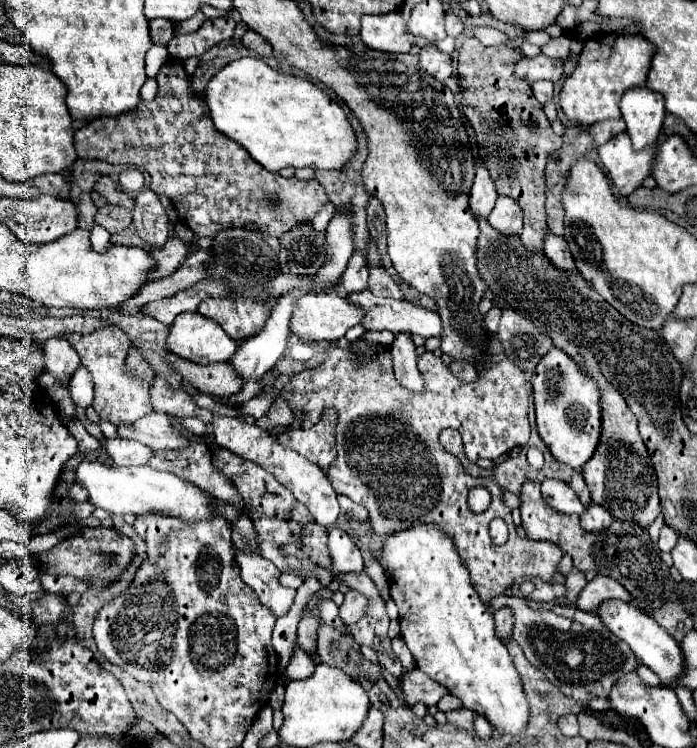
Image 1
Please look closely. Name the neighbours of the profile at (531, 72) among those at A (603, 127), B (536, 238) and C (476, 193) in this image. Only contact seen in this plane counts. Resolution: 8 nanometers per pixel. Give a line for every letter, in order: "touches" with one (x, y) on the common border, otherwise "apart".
A: apart
B: touches (516, 76)
C: apart

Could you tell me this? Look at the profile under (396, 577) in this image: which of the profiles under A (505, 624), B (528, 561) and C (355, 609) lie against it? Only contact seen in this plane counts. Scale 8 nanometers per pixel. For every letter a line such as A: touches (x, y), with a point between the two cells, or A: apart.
A: touches (494, 628)
B: touches (455, 550)
C: apart

